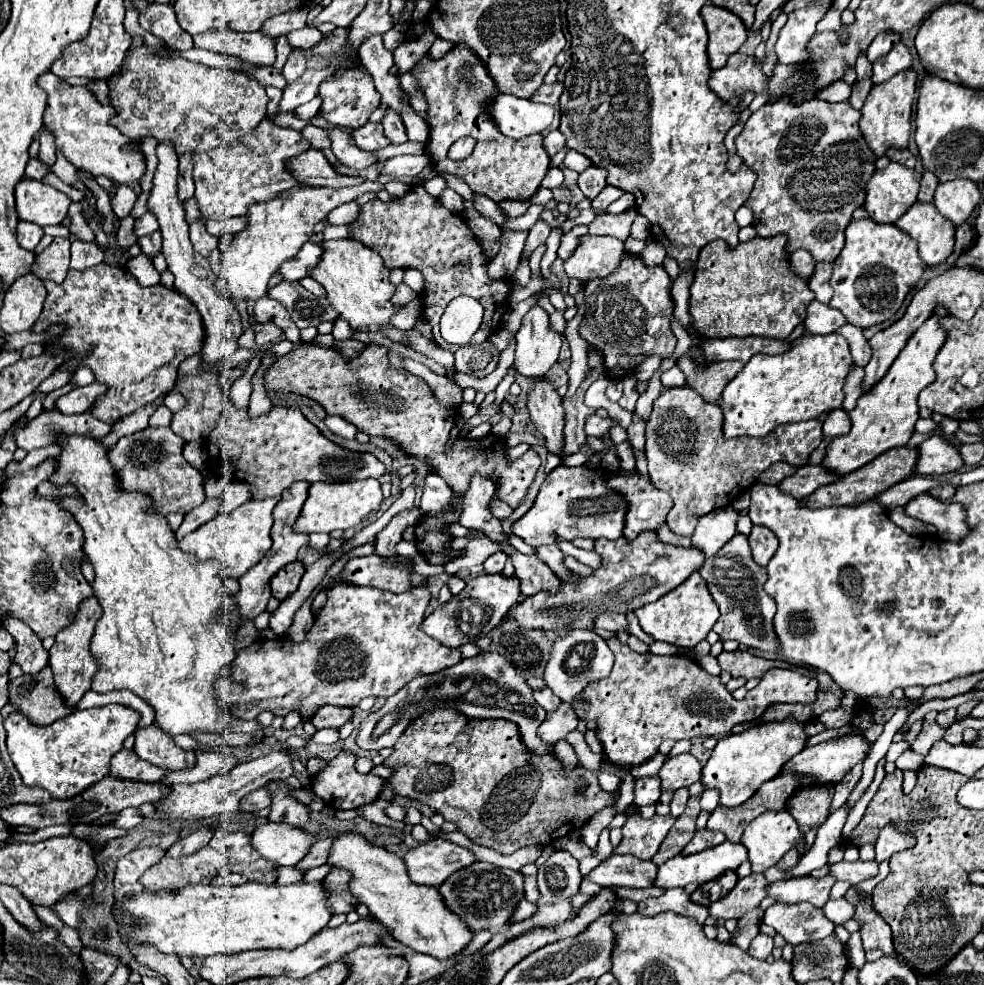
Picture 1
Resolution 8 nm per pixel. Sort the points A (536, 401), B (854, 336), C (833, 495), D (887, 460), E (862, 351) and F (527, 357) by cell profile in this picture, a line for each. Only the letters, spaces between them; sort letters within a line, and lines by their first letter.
A
B E
C D
F

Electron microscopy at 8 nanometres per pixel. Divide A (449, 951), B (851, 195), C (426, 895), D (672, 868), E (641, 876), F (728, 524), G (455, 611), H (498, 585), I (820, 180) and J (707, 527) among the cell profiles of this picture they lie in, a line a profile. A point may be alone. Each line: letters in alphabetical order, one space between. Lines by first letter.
A C
B I
D
E
F J
G H

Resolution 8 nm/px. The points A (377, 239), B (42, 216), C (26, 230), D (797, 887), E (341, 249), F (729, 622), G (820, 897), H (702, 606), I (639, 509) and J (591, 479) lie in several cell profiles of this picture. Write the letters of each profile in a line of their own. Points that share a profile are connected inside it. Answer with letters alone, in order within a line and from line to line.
A
B
C
D G
E
F
H
I
J

